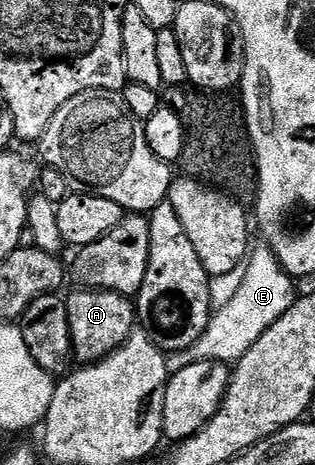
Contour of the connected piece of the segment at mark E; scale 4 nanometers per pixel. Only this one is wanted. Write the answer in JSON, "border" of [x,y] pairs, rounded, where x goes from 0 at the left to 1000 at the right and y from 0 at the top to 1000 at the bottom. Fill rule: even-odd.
{"border":[[[835,520],[816,523],[790,540],[778,568],[765,617],[743,632],[740,643],[705,662],[676,673],[660,692],[654,714],[597,753],[530,768],[530,796],[552,806],[603,783],[635,778],[705,778],[737,783],[762,774],[819,725],[892,684],[917,667],[940,643],[930,600],[892,576],[889,563],[867,542]]]}

